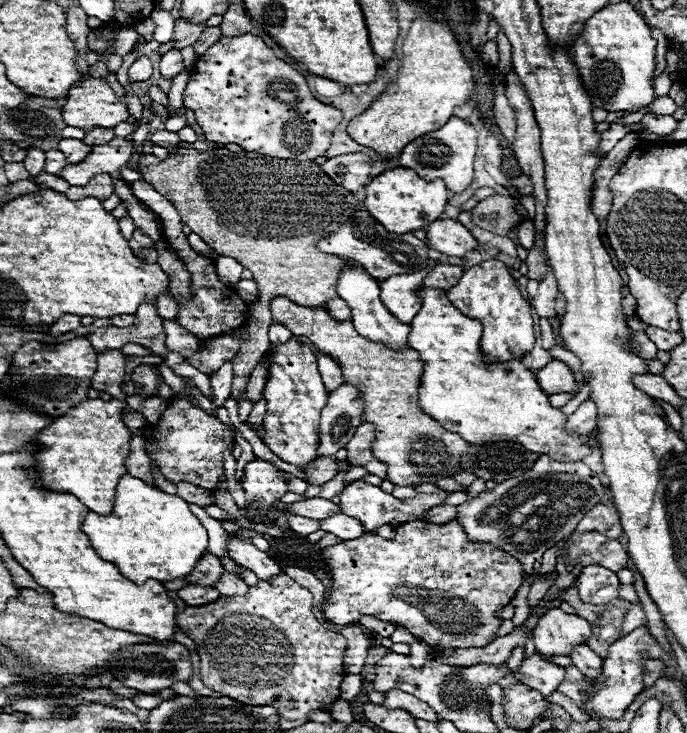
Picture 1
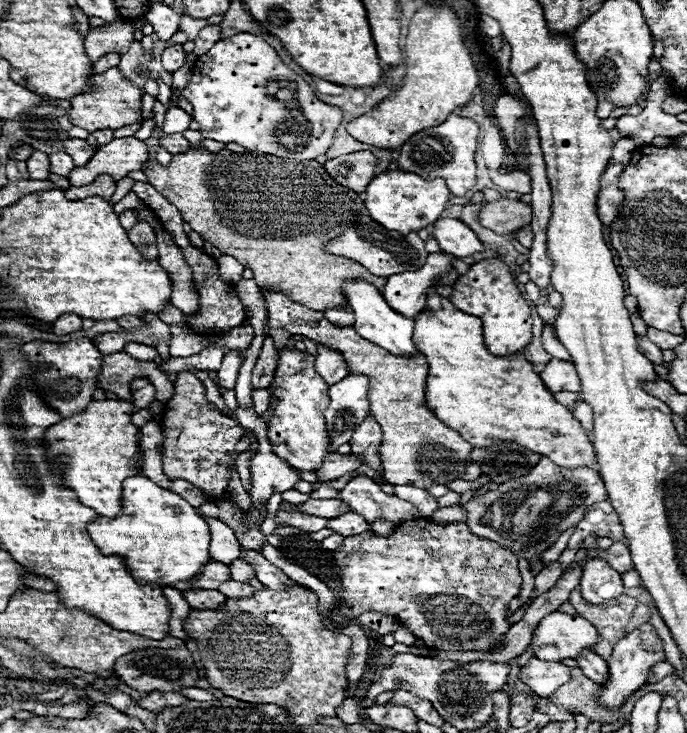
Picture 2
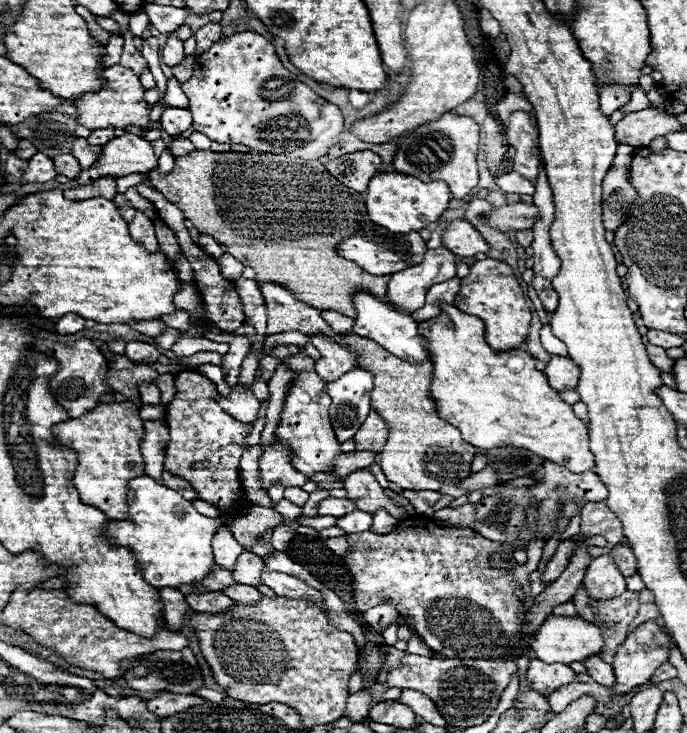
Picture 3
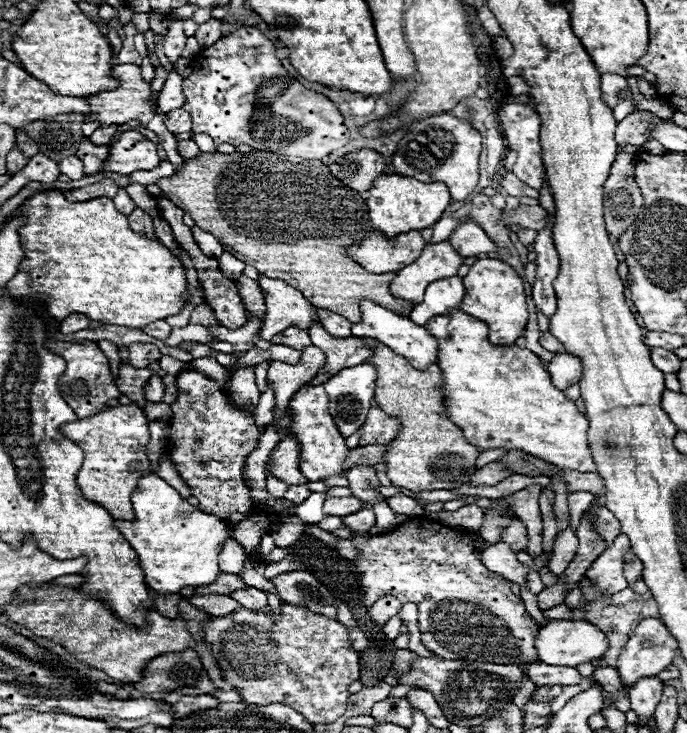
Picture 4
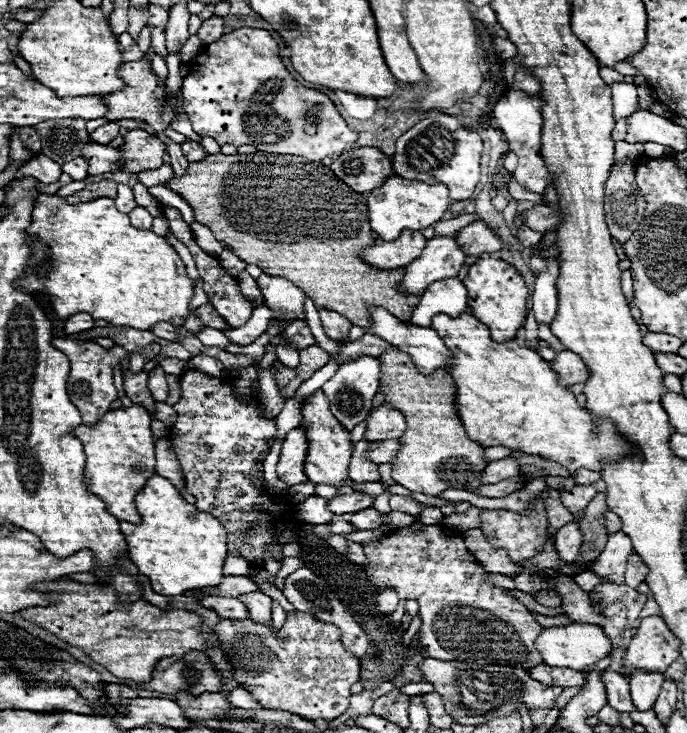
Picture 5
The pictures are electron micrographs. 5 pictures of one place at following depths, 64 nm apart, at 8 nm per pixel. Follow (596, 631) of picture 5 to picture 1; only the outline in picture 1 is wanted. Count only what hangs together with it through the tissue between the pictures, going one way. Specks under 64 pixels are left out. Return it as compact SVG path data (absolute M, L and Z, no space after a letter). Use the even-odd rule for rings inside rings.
M560 608L544 614L532 632L536 652L544 658L568 656L572 648L586 644L590 636L592 626L584 618L576 614L566 614Z

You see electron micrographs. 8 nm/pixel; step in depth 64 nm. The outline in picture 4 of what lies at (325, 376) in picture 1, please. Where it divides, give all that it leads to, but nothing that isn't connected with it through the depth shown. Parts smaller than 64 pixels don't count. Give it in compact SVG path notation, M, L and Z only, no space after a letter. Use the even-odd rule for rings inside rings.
M318 322L310 326L310 338L312 344L326 354L326 364L322 366L322 372L330 372L332 376L340 372L340 368L362 364L368 356L374 354L374 350L370 350L370 344L378 346L378 342L370 338L334 338Z

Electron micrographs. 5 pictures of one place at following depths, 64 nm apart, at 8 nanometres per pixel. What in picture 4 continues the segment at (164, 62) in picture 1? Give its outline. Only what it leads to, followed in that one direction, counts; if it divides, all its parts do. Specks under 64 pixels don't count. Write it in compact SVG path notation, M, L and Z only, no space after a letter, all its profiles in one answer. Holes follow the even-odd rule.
M172 20L170 28L166 32L166 38L164 38L164 52L170 62L176 62L180 58L186 38L188 36L184 34L184 20Z

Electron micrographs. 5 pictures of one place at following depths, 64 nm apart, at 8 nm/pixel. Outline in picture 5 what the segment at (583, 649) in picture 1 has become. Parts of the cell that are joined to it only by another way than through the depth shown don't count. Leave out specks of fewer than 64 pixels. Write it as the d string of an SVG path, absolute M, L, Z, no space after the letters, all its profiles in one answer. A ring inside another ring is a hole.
M606 670L604 684L606 684L606 692L608 692L608 704L614 710L618 710L618 712L634 712L636 710L632 704L628 678L624 678L612 670Z

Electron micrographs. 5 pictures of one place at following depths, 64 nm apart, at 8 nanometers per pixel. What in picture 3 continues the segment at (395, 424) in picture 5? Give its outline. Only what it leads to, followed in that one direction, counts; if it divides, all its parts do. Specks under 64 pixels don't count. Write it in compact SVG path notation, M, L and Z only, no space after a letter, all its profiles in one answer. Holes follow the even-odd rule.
M372 410L366 418L366 422L360 426L360 430L354 436L356 450L374 450L380 452L382 446L388 440L388 426L386 422Z

